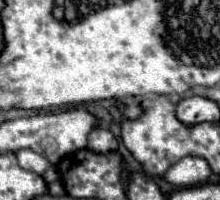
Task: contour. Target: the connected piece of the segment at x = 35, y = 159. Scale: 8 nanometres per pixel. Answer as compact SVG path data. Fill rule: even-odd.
M21 149L19 153L17 153L17 159L19 159L19 165L23 167L23 169L27 169L27 171L33 171L33 173L45 173L45 169L49 167L49 161L43 157L43 155L39 155L39 153L35 153L35 151L31 151L31 149Z

